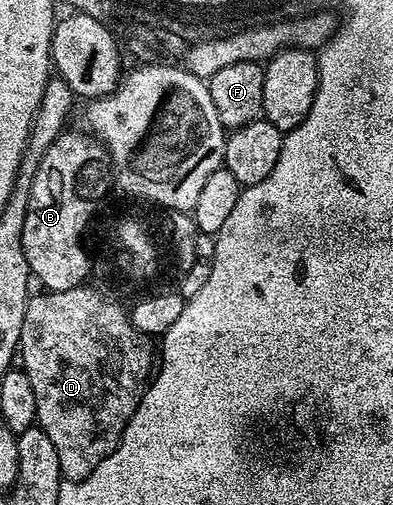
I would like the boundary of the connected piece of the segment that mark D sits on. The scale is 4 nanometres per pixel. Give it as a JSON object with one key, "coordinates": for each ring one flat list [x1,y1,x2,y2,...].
{"coordinates":[[82,283,67,291,34,292,23,315,19,346,20,364,35,391,36,424,55,443,61,476,67,481,82,481,117,449,155,369,154,342,152,345,152,340,134,327,128,312,121,310,116,300,87,286]]}

